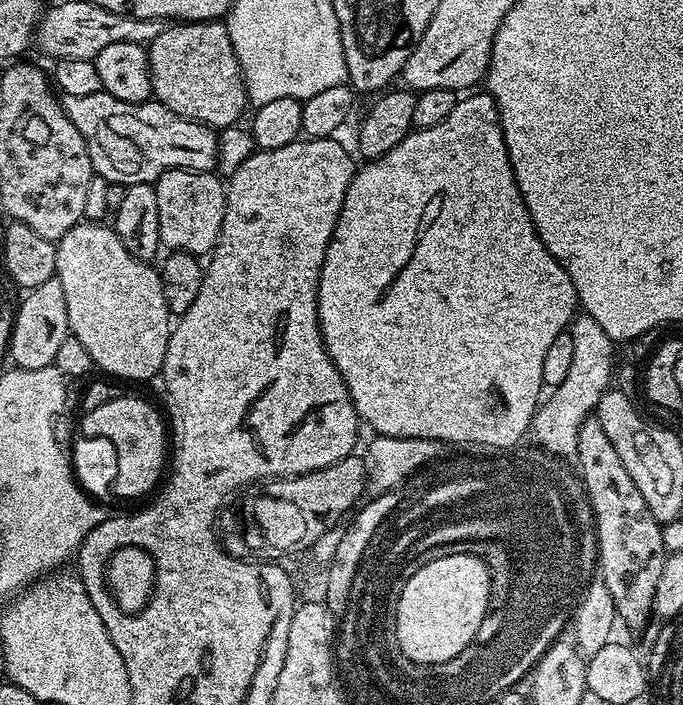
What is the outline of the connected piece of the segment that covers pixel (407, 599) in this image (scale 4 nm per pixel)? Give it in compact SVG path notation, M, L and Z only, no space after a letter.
M456 552L453 556L440 556L437 560L432 560L429 564L424 564L416 573L409 575L405 582L405 586L401 591L400 596L397 598L397 604L395 606L395 620L399 623L399 645L401 647L401 654L413 664L419 662L421 658L424 660L432 660L435 658L442 658L444 656L455 656L460 652L461 645L464 644L464 640L468 640L471 633L476 629L476 623L478 623L478 610L482 610L484 606L484 589L485 589L485 575L489 571L489 565L485 563L479 555L467 556L464 552Z

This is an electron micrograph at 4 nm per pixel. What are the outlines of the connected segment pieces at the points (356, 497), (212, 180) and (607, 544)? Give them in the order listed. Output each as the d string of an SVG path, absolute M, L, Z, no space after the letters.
M356 454L347 456L337 464L304 476L280 478L280 496L288 496L288 500L292 500L292 516L296 516L296 524L304 520L304 544L310 549L318 545L328 528L334 527L348 511L351 513L361 503L360 495L366 492L366 464L358 457Z
M175 168L169 172L163 172L155 182L155 190L158 194L158 234L161 245L165 249L174 252L188 252L193 258L207 257L216 247L216 239L220 237L220 227L224 217L224 194L226 184L223 179L216 177L215 171L191 172Z
M595 415L585 416L580 424L574 453L575 460L577 468L575 471L583 485L587 507L592 507L592 520L596 523L596 556L600 559L599 579L604 581L606 590L610 590L610 598L614 598L617 617L621 621L625 620L632 628L644 628L648 624L648 619L653 619L654 616L656 587L658 578L662 574L666 555L660 533L661 525L648 512L648 506L643 501L642 494L622 466L618 453L614 450L614 446L611 445L602 424L596 420Z

